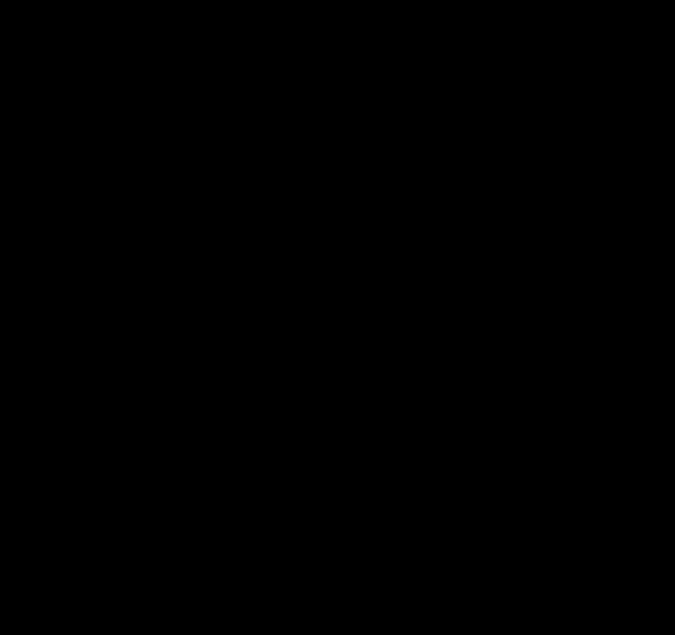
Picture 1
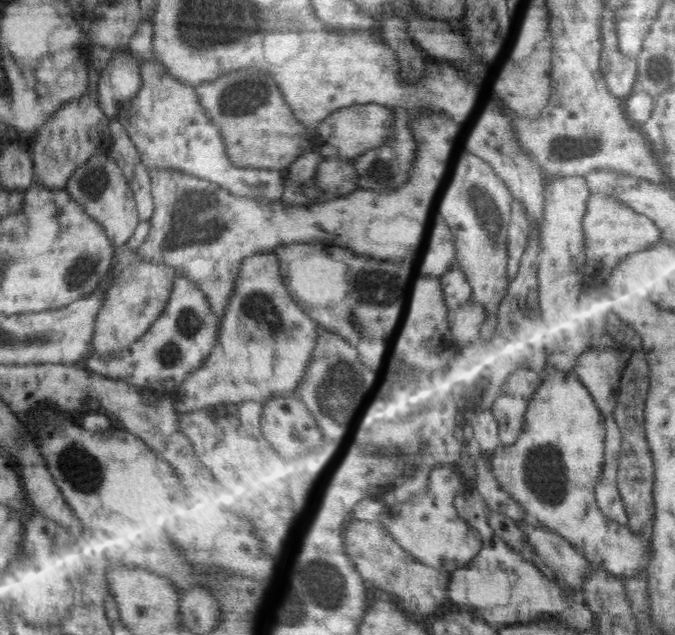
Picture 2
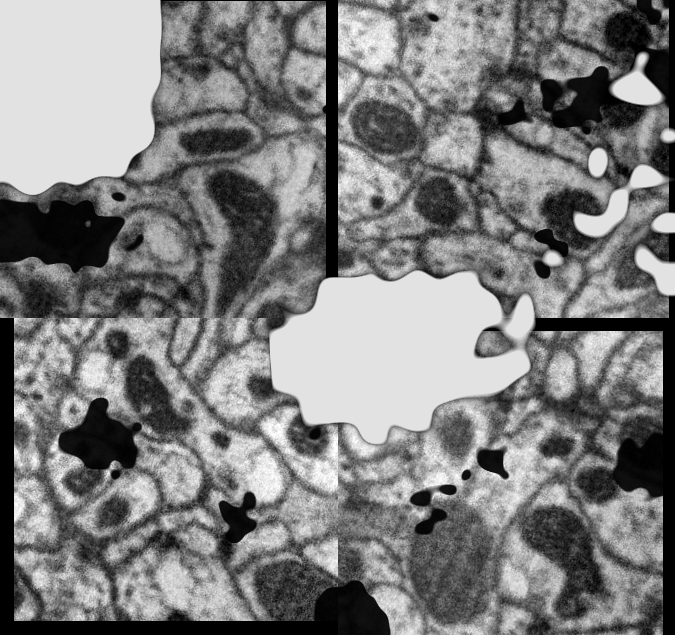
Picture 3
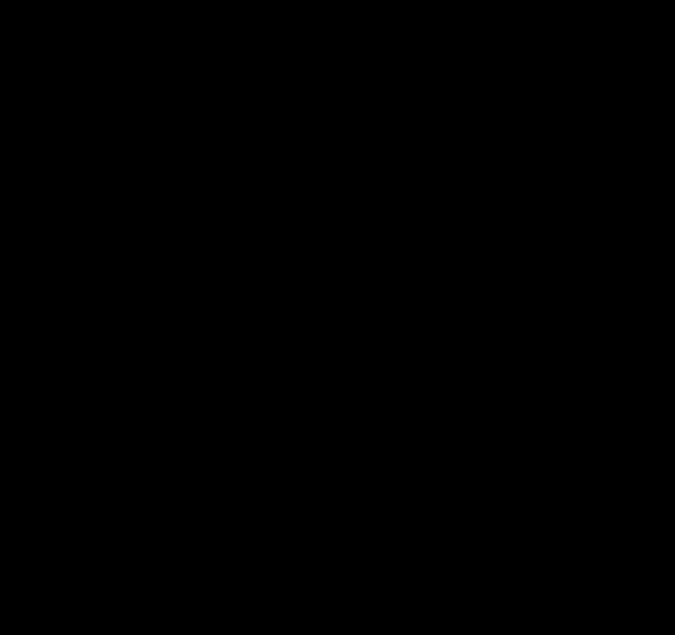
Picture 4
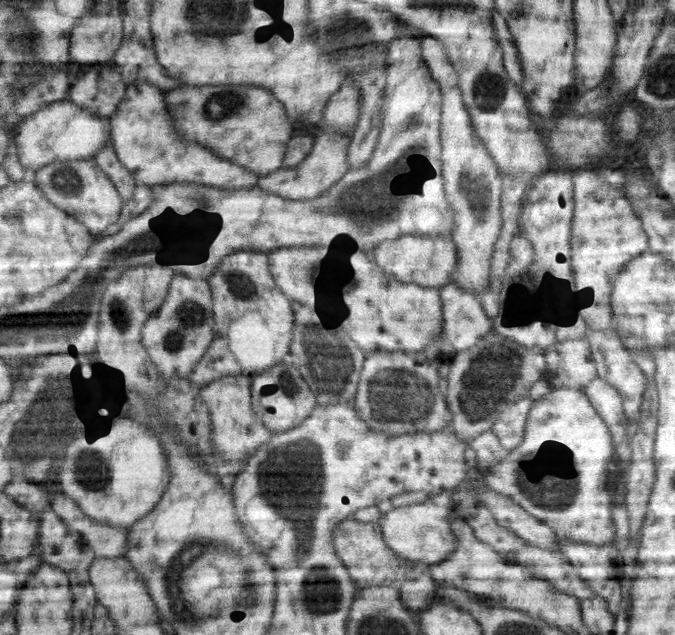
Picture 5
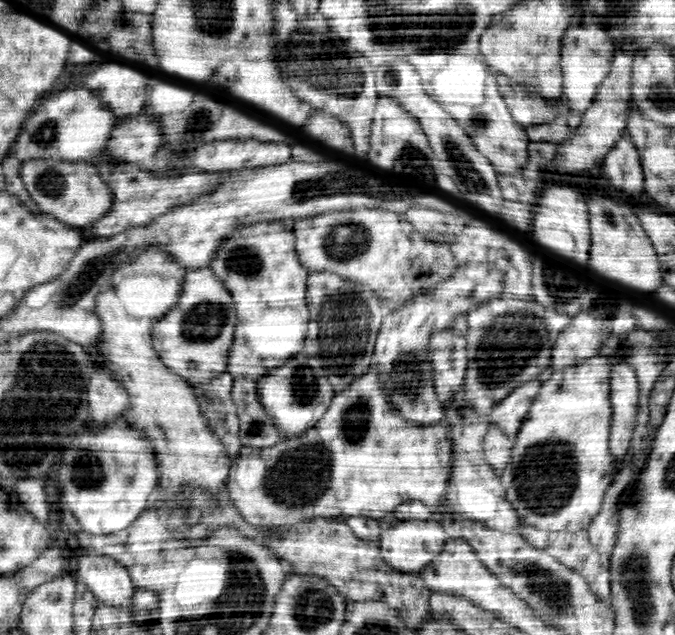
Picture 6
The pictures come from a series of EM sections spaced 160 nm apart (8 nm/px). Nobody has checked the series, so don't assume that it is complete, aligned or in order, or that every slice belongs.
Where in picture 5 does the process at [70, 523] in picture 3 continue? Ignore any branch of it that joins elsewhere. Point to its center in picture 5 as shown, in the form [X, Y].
[77, 185]

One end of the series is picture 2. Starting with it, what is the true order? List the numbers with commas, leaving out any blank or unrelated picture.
2, 5, 6, 3

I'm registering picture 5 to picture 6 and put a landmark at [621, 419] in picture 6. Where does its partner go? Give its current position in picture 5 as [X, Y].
[607, 441]

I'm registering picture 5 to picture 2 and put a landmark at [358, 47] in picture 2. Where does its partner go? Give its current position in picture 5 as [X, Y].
[360, 24]

